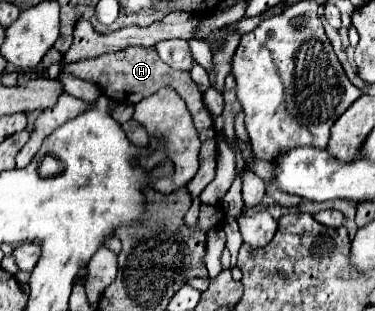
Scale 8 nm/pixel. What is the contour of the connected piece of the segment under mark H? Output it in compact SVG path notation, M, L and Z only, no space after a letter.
M125 48L121 52L115 52L115 54L105 54L105 56L99 56L99 58L91 58L91 60L85 60L85 62L75 62L75 64L65 64L65 74L71 74L75 78L81 78L81 80L91 80L91 82L97 82L101 88L103 88L103 94L107 94L113 102L117 104L137 104L141 102L143 98L155 94L157 90L165 88L165 86L171 86L177 90L177 94L187 102L187 108L193 116L193 122L195 122L195 128L201 136L201 154L199 154L199 160L201 160L201 168L199 172L195 174L193 182L187 184L189 192L193 198L197 198L201 194L201 190L215 178L215 156L217 156L217 136L215 136L215 128L213 128L213 118L209 114L209 110L205 108L203 104L203 94L201 90L197 88L197 84L193 82L191 74L189 72L177 72L173 70L171 66L167 66L159 54L155 52L155 48Z

